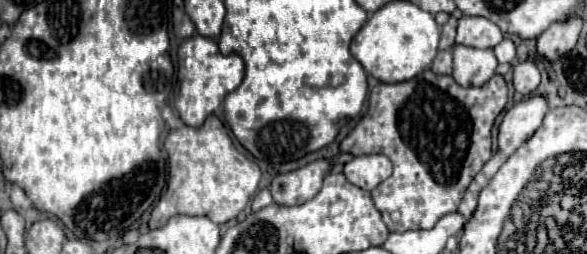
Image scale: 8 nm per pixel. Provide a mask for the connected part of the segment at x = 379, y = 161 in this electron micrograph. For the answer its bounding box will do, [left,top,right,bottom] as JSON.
[342,154,392,190]

